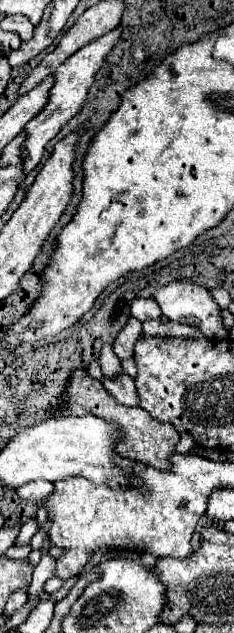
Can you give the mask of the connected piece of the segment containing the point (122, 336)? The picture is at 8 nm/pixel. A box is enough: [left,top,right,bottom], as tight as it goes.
[114,319,142,359]

